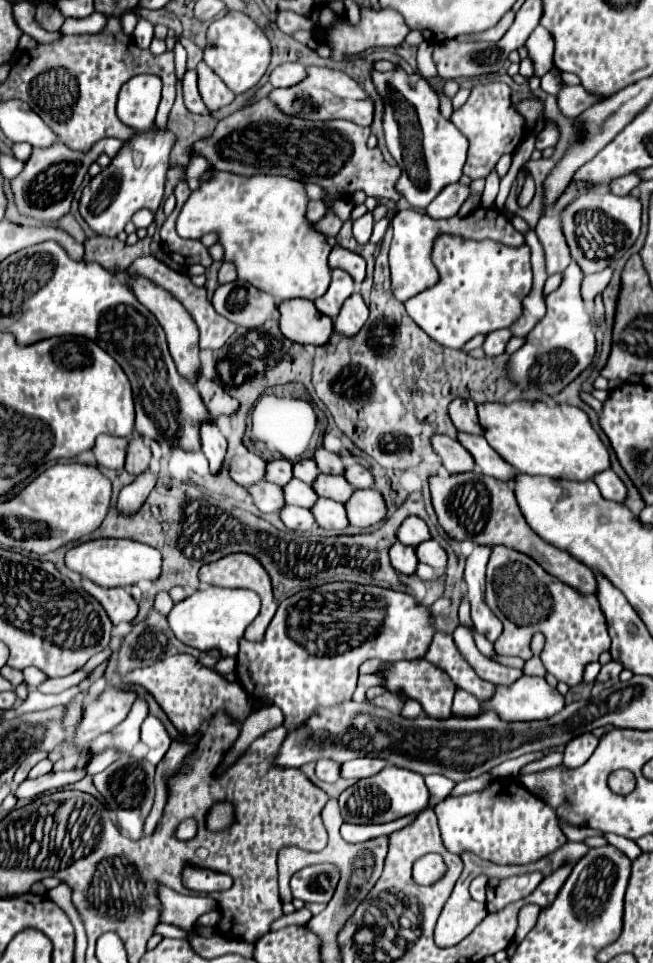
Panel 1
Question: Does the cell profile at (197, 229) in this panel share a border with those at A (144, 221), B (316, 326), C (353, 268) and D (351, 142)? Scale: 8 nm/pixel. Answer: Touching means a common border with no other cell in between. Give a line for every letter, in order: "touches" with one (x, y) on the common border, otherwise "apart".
A: apart
B: touches (296, 297)
C: touches (327, 259)
D: touches (259, 174)

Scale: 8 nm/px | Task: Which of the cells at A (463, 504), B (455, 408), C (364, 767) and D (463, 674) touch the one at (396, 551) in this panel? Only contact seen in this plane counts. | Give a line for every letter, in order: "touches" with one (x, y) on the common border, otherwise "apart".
A: apart
B: apart
C: apart
D: apart

